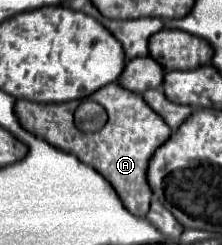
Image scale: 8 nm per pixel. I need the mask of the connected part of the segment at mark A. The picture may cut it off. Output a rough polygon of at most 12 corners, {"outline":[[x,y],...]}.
{"outline":[[118,83],[94,91],[108,121],[74,127],[76,101],[16,101],[32,135],[74,153],[144,217],[148,159],[170,127]]}

